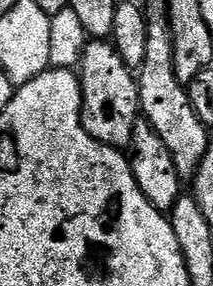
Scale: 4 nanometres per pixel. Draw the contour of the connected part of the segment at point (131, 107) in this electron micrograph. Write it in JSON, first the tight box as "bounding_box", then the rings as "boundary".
{"bounding_box":[80,39,140,151],"boundary":[[[94,39],[87,44],[80,62],[82,82],[82,126],[92,139],[119,151],[125,150],[133,142],[134,128],[140,120],[138,108],[138,78],[124,63],[124,59],[114,50],[113,44],[106,39]]]}

